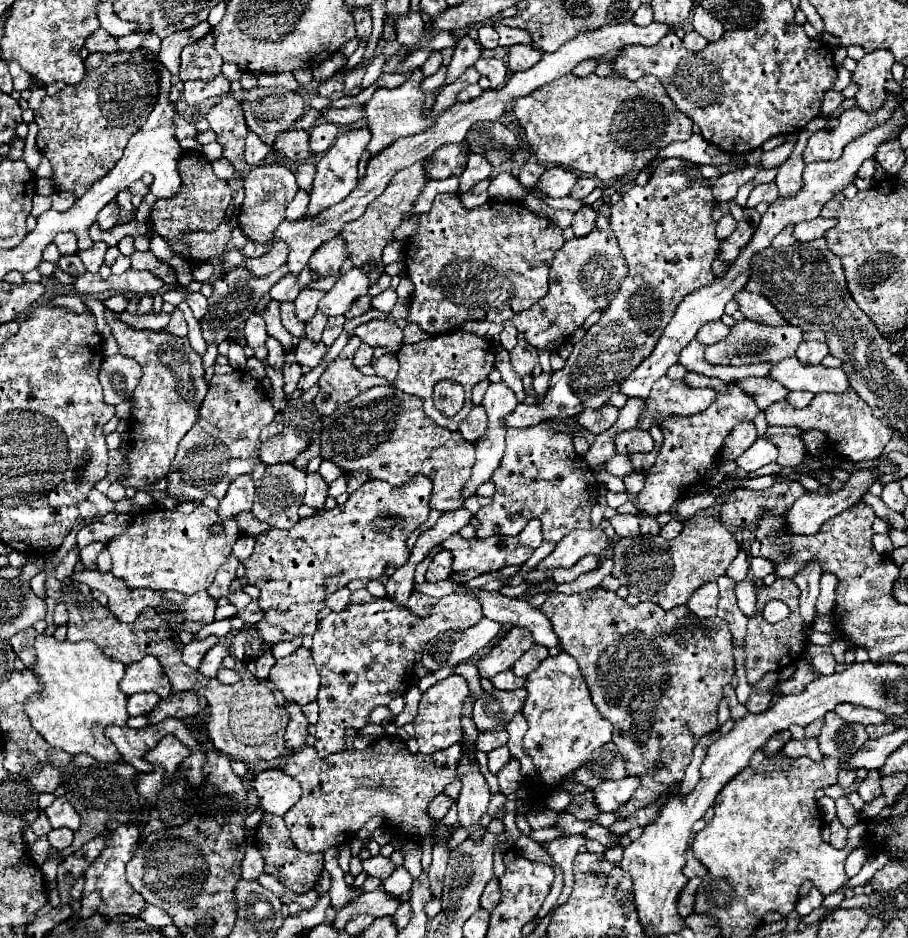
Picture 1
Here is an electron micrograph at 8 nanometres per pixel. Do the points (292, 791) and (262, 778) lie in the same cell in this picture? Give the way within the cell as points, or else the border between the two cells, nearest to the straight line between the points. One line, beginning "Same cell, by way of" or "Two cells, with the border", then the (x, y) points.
Same cell, by way of (262, 780)

